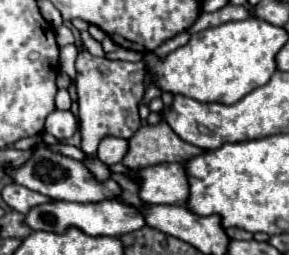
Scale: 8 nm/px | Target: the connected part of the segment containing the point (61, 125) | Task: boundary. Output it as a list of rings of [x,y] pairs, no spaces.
[[[52,111],[48,117],[46,117],[46,123],[44,123],[44,131],[54,135],[58,141],[66,141],[70,139],[78,129],[78,121],[76,117],[72,115],[72,111]]]

